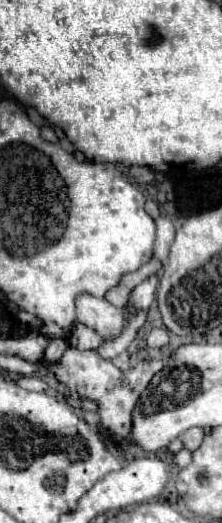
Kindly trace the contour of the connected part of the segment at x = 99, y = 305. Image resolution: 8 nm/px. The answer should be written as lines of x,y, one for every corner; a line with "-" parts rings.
80,293
76,297
76,313
80,323
108,339
118,337
128,325
128,319
124,317
124,307
114,307
106,299
98,299
90,293

